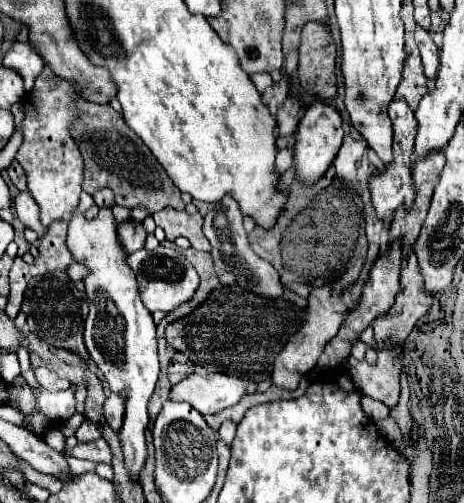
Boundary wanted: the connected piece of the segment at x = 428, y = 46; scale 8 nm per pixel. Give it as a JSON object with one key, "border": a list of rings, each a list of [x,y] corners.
{"border":[[[420,25],[414,31],[414,39],[416,39],[416,45],[422,53],[422,63],[424,63],[426,77],[436,79],[436,73],[438,73],[438,47],[434,45],[430,33],[426,29],[422,29]]]}

